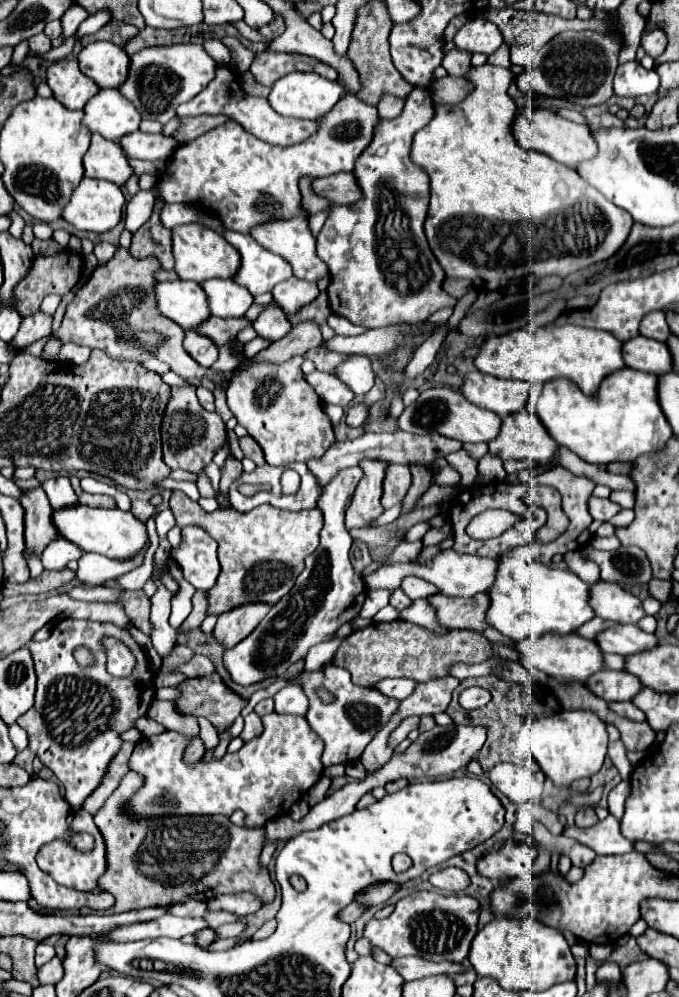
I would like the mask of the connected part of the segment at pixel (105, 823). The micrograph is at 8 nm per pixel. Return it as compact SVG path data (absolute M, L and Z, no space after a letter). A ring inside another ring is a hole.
M128 772L120 786L114 790L114 794L106 800L106 804L98 810L94 816L94 822L104 836L106 842L106 874L98 880L98 888L104 892L110 892L116 898L116 904L102 914L120 914L128 910L138 908L150 908L150 906L172 906L178 902L186 902L188 898L196 898L200 894L200 900L210 900L216 894L238 894L238 892L252 892L264 900L264 904L274 900L274 884L270 880L268 870L260 864L260 852L264 848L264 830L262 826L248 828L248 826L234 826L228 816L178 816L178 818L156 818L156 820L130 820L124 814L126 800L142 786L142 778L136 772ZM150 834L150 846L158 846L158 854L148 846L144 848L144 842Z

